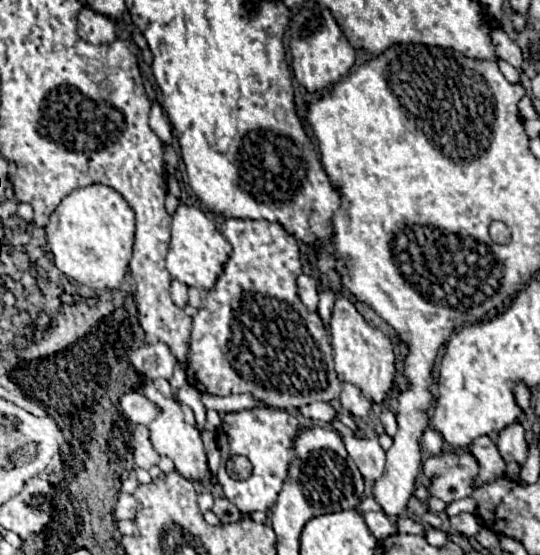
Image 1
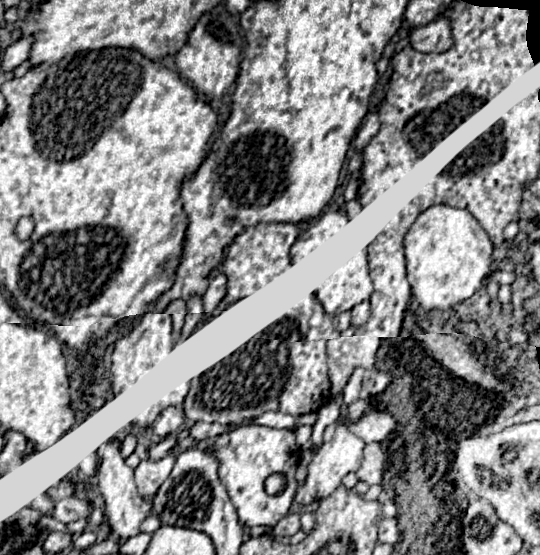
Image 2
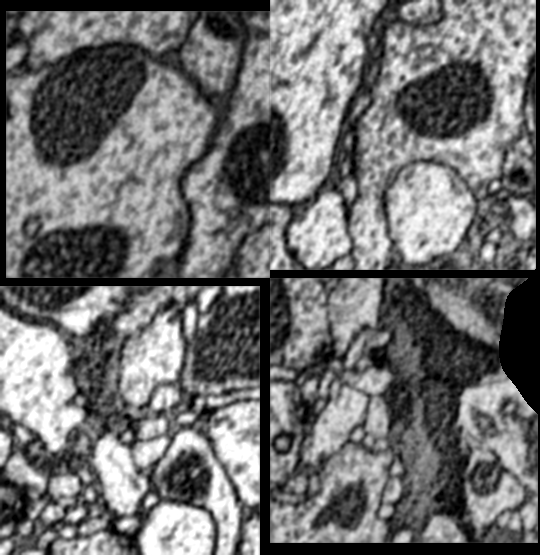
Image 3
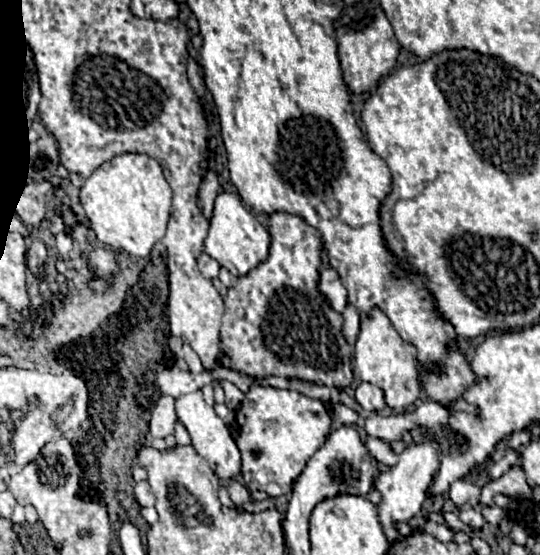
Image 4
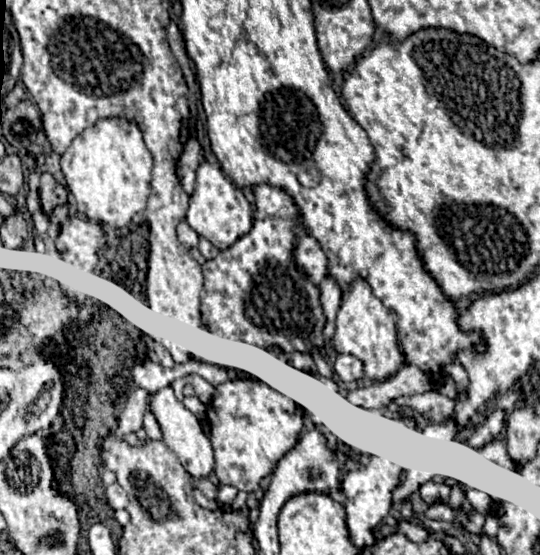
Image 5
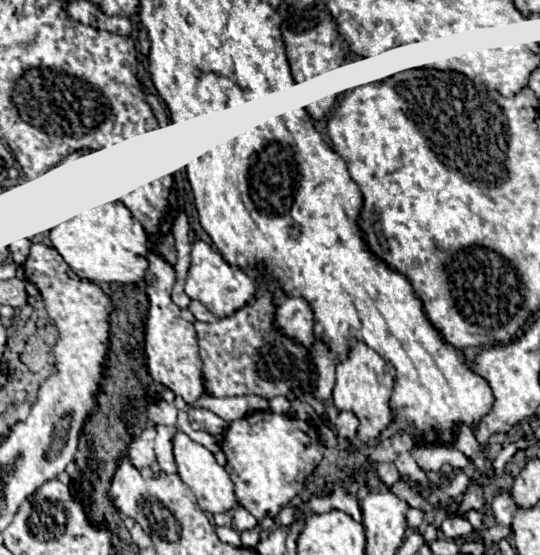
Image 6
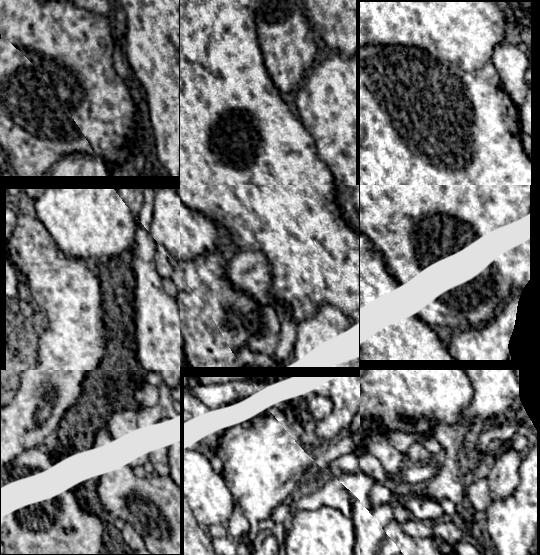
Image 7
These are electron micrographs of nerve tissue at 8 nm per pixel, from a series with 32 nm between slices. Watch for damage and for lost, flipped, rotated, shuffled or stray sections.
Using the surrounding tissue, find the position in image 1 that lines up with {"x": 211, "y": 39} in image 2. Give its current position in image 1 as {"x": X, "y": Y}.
{"x": 319, "y": 35}

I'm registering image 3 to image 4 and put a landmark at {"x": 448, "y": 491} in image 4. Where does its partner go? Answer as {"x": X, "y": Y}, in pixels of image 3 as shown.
{"x": 80, "y": 487}

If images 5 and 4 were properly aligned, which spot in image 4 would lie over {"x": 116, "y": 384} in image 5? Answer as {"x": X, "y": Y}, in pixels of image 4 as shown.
{"x": 145, "y": 389}

